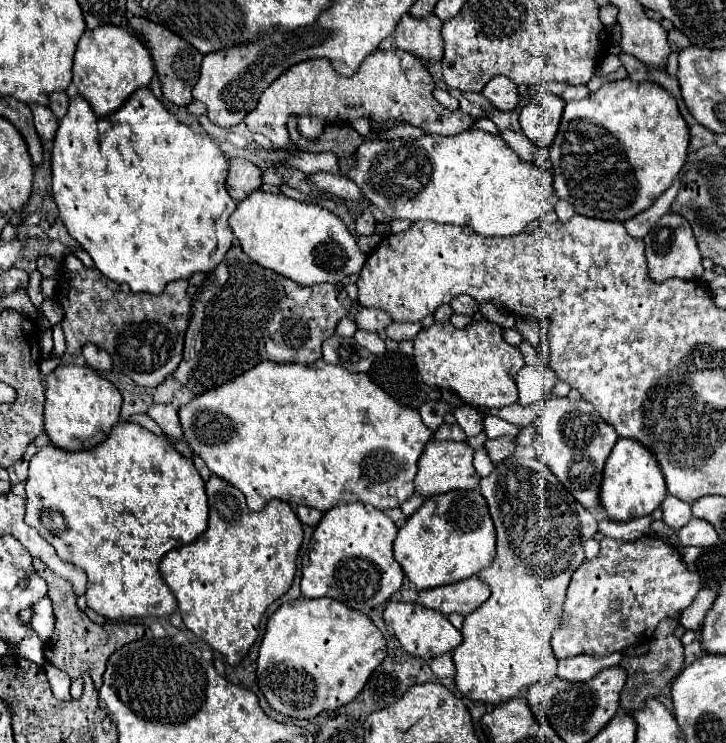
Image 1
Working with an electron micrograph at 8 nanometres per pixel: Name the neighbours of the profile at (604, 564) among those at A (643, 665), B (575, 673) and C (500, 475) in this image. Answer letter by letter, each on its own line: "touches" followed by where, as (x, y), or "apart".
A: touches (658, 624)
B: touches (590, 654)
C: touches (563, 611)

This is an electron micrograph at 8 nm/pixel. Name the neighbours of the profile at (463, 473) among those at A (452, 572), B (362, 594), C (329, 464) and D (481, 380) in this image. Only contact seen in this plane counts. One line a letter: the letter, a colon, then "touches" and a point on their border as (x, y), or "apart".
A: touches (452, 490)
B: apart
C: touches (417, 463)
D: apart

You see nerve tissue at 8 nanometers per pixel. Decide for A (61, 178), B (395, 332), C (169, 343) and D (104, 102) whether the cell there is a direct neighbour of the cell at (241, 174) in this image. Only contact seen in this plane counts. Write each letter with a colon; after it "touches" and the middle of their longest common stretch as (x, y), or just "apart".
A: touches (225, 184)
B: apart
C: apart
D: apart

